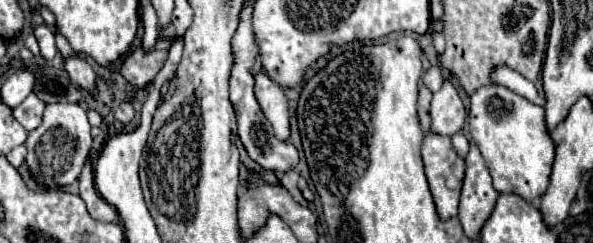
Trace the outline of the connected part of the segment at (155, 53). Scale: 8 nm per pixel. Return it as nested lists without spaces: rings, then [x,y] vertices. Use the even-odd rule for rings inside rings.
[[[163,36],[157,38],[151,52],[145,52],[143,48],[135,48],[127,54],[127,58],[121,64],[119,74],[133,86],[133,92],[147,88],[153,84],[157,72],[163,68],[169,48],[173,46],[173,40],[167,40]]]

